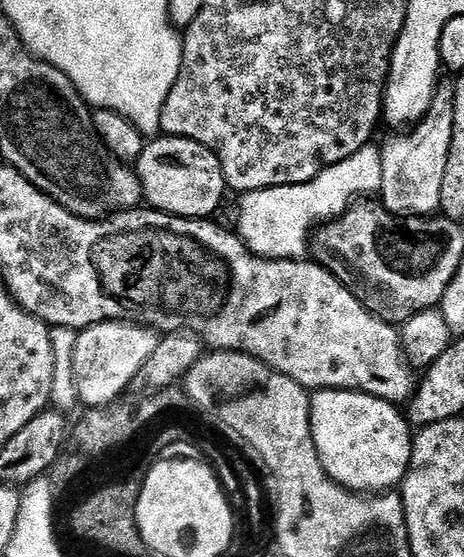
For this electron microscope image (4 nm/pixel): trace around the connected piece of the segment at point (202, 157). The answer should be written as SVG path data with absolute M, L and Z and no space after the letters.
M164 135L145 142L142 157L138 157L134 170L144 190L144 203L168 215L181 215L187 219L215 216L226 192L222 165L216 154L198 141L177 135Z

